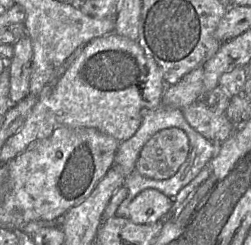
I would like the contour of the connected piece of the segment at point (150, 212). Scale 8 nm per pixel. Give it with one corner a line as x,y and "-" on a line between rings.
147,188
132,200
127,218
135,224
152,224
169,212
173,199
157,189

